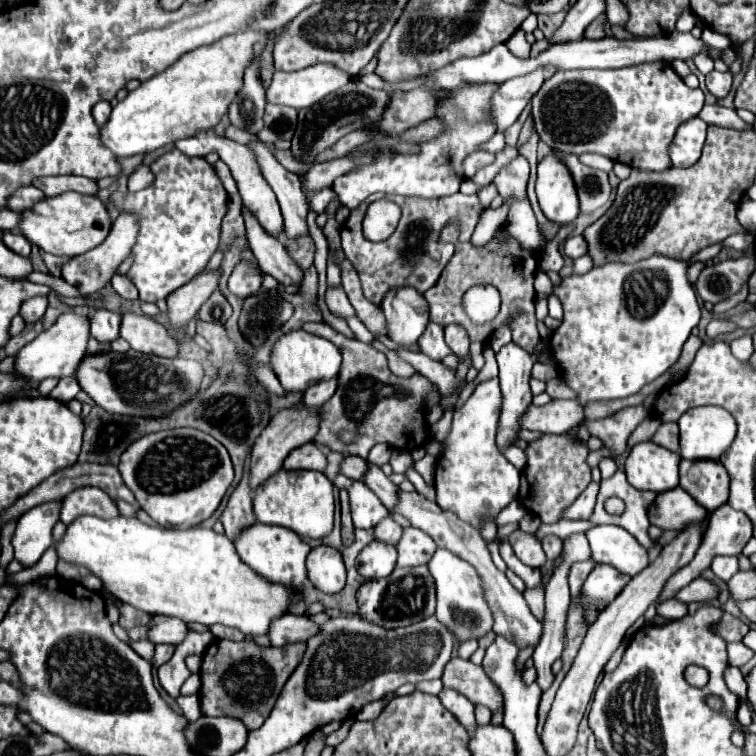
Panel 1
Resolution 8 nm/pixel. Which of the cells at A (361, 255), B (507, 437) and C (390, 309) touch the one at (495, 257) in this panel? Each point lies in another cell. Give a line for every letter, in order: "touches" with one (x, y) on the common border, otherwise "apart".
A: touches (442, 271)
B: touches (522, 348)
C: touches (428, 306)

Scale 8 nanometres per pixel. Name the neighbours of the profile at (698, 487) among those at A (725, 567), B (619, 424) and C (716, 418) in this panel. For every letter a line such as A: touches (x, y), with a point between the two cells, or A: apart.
A: apart
B: apart
C: touches (699, 459)

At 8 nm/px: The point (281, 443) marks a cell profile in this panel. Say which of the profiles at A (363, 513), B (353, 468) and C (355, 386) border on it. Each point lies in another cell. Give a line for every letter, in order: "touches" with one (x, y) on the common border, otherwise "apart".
A: apart
B: apart
C: touches (318, 423)

